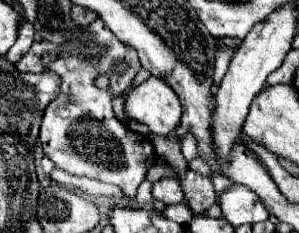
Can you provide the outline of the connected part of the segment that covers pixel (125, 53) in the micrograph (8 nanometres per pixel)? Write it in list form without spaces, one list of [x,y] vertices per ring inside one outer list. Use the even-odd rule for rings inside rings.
[[[100,18],[86,28],[86,34],[92,38],[94,44],[98,44],[104,50],[98,64],[80,58],[76,50],[72,50],[72,46],[34,42],[32,48],[16,62],[16,68],[20,72],[42,72],[44,68],[48,68],[62,78],[62,90],[56,96],[56,100],[48,104],[48,110],[44,110],[44,118],[40,126],[40,140],[44,154],[54,162],[54,166],[74,176],[86,176],[100,182],[116,184],[122,188],[126,196],[134,198],[138,186],[146,178],[148,168],[156,162],[156,154],[148,136],[128,130],[128,126],[124,126],[116,118],[112,110],[112,98],[128,90],[136,72],[142,66],[140,60],[136,58],[136,50],[124,46]],[[44,54],[54,54],[56,58],[50,64],[44,64],[42,62]],[[116,62],[126,62],[126,70],[116,72],[114,68]],[[100,74],[108,76],[110,82],[108,90],[102,90],[94,84],[96,76]]]

